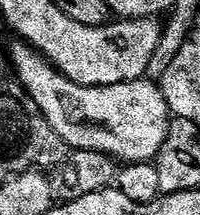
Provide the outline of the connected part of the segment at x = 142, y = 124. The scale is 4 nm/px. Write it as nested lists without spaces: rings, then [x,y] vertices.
[[[24,41],[18,44],[16,78],[35,105],[39,105],[66,148],[98,151],[113,156],[122,164],[151,163],[156,160],[169,137],[171,126],[170,100],[160,86],[156,87],[156,82],[143,78],[106,87],[79,85],[58,71],[37,48]]]

